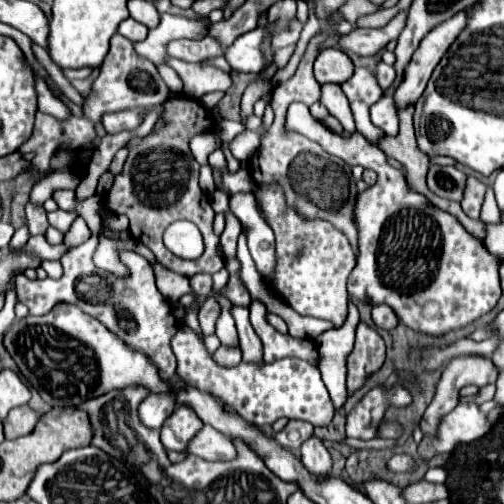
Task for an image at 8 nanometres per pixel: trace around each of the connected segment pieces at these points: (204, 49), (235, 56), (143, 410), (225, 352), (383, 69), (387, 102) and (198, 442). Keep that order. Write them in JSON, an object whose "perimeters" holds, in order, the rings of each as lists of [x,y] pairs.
{"perimeters":[[[[205,36],[201,40],[173,40],[171,44],[167,44],[167,54],[183,62],[203,62],[221,56],[223,46],[219,44],[219,40],[211,40],[211,36]]],[[[259,28],[239,36],[235,44],[225,50],[229,66],[237,72],[259,72],[265,64],[265,58],[261,54],[261,40],[263,32]]],[[[149,396],[139,406],[139,418],[149,428],[161,428],[173,410],[175,400],[171,400],[171,396]]],[[[221,346],[215,352],[215,362],[223,364],[223,368],[225,366],[235,366],[235,364],[241,362],[241,352],[239,352],[239,348],[225,348],[225,346]]],[[[381,60],[381,62],[377,62],[375,76],[377,76],[377,80],[379,80],[379,86],[381,86],[383,90],[387,90],[387,88],[393,84],[393,80],[395,80],[395,70],[393,70],[393,66],[389,66],[389,64],[385,64],[385,62]]],[[[383,96],[379,102],[371,106],[371,122],[377,128],[383,128],[389,136],[397,136],[399,130],[399,118],[393,96]]],[[[207,424],[191,438],[191,444],[187,446],[189,454],[195,454],[203,460],[233,460],[237,456],[235,446],[229,436],[223,436],[223,432],[215,428],[207,428]]]]}

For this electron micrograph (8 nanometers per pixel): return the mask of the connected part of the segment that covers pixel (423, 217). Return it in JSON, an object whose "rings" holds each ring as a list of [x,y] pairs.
{"rings":[[[303,102],[289,104],[285,116],[285,130],[303,134],[309,140],[321,144],[329,154],[343,158],[347,164],[371,168],[379,176],[373,188],[359,194],[359,200],[355,204],[355,224],[359,228],[359,262],[347,282],[347,290],[353,300],[363,300],[369,304],[385,302],[395,310],[401,322],[405,322],[413,330],[421,330],[427,334],[443,334],[447,330],[469,326],[479,316],[493,310],[493,306],[501,298],[501,260],[491,254],[479,238],[469,234],[455,216],[435,208],[433,204],[427,204],[425,196],[411,192],[403,178],[403,172],[389,166],[387,156],[373,142],[369,142],[361,132],[353,132],[351,136],[339,136],[331,132],[325,124],[311,116],[309,106]]]}

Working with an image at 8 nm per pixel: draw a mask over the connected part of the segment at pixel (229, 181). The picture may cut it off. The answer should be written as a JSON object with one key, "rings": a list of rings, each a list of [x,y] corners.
{"rings":[[[240,168],[235,174],[229,174],[227,170],[223,172],[223,188],[231,192],[251,192],[253,190],[253,179],[248,170]]]}

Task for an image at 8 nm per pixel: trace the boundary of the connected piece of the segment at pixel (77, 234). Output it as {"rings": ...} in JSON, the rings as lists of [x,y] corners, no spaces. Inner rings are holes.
{"rings":[[[77,218],[71,226],[71,230],[64,235],[64,244],[67,248],[73,248],[73,246],[79,246],[83,244],[87,238],[91,236],[91,230],[87,228],[85,220],[83,218]]]}

